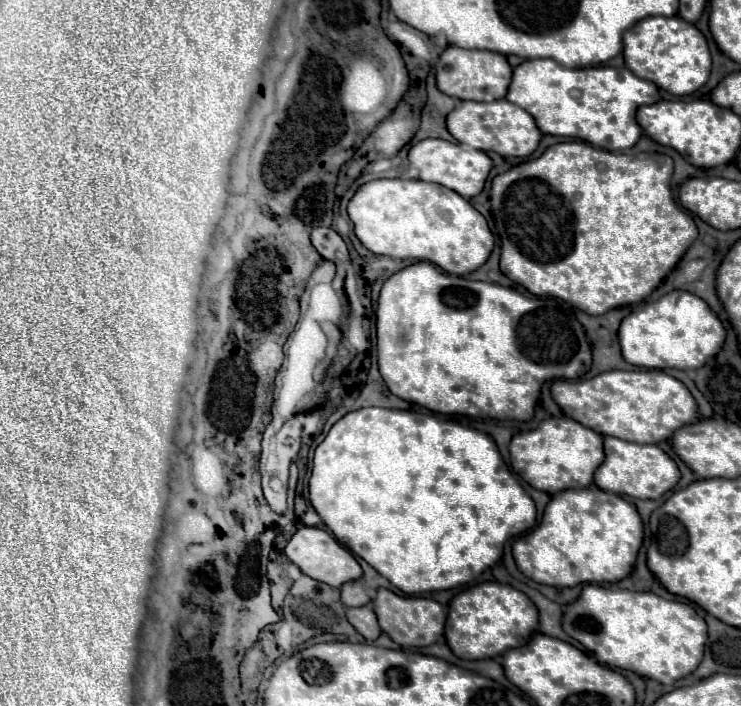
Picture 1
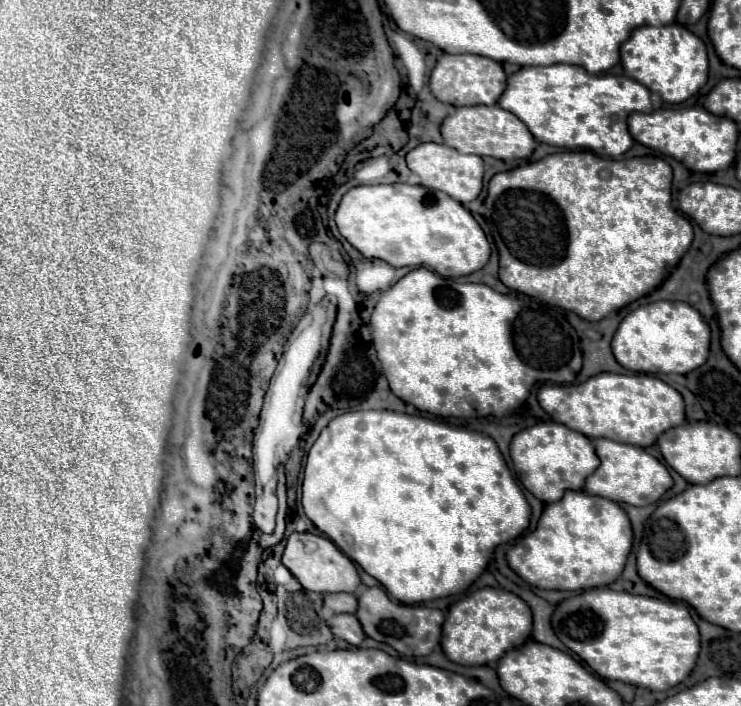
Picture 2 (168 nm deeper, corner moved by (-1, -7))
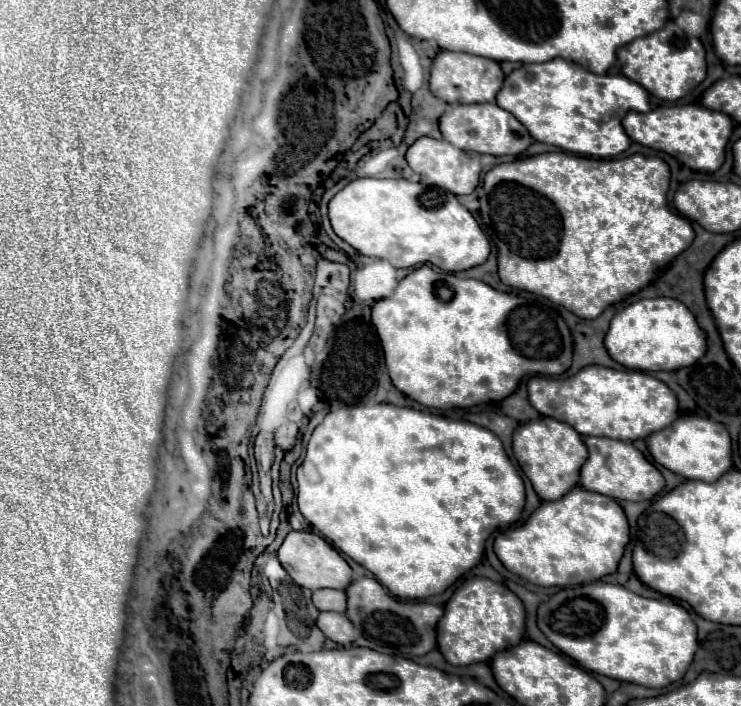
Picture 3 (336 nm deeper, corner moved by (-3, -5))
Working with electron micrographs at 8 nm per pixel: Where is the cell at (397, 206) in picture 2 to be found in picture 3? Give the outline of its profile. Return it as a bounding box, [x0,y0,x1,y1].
[328,179,490,273]

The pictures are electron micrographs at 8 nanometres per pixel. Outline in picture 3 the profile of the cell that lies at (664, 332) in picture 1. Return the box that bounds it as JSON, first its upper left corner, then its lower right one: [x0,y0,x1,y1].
[604,297,706,371]

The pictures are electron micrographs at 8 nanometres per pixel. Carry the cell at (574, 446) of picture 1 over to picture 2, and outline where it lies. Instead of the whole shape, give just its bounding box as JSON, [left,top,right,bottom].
[510,421,598,503]

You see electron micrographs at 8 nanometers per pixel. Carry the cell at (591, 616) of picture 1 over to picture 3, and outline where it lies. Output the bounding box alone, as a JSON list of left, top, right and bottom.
[538,581,698,689]

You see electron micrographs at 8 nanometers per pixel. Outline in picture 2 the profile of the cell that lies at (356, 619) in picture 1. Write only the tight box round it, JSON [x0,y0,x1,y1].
[326,615,366,645]

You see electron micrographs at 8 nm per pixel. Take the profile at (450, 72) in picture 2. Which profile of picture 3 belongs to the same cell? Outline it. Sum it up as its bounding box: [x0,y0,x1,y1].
[430,51,504,103]

